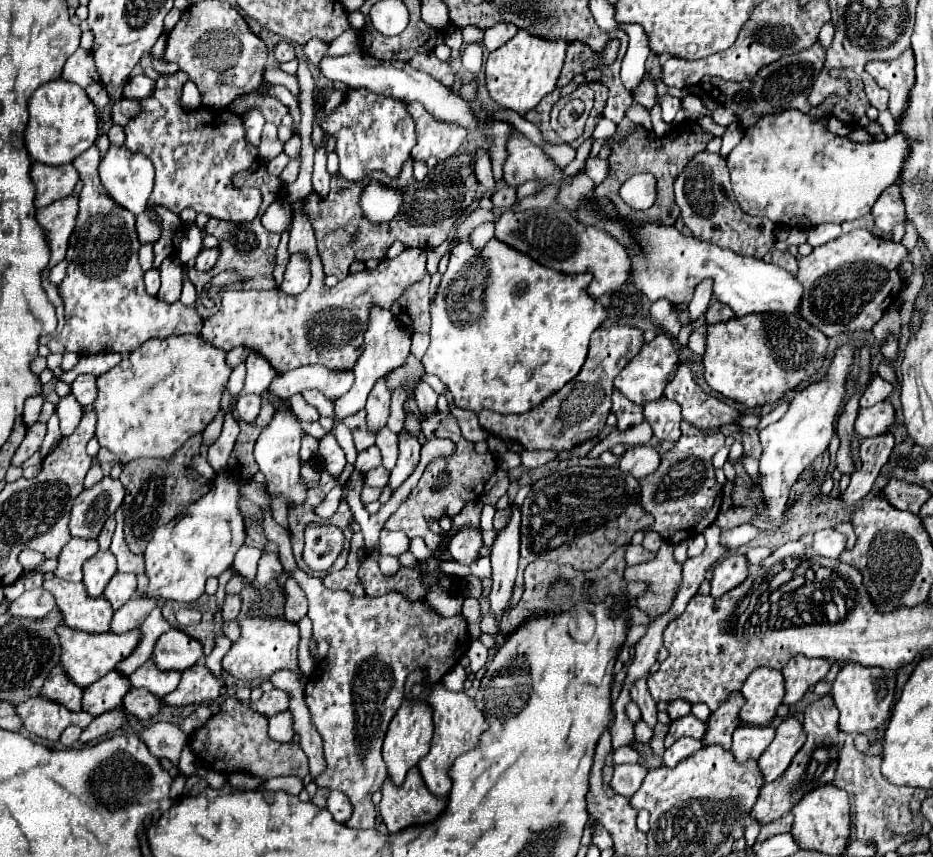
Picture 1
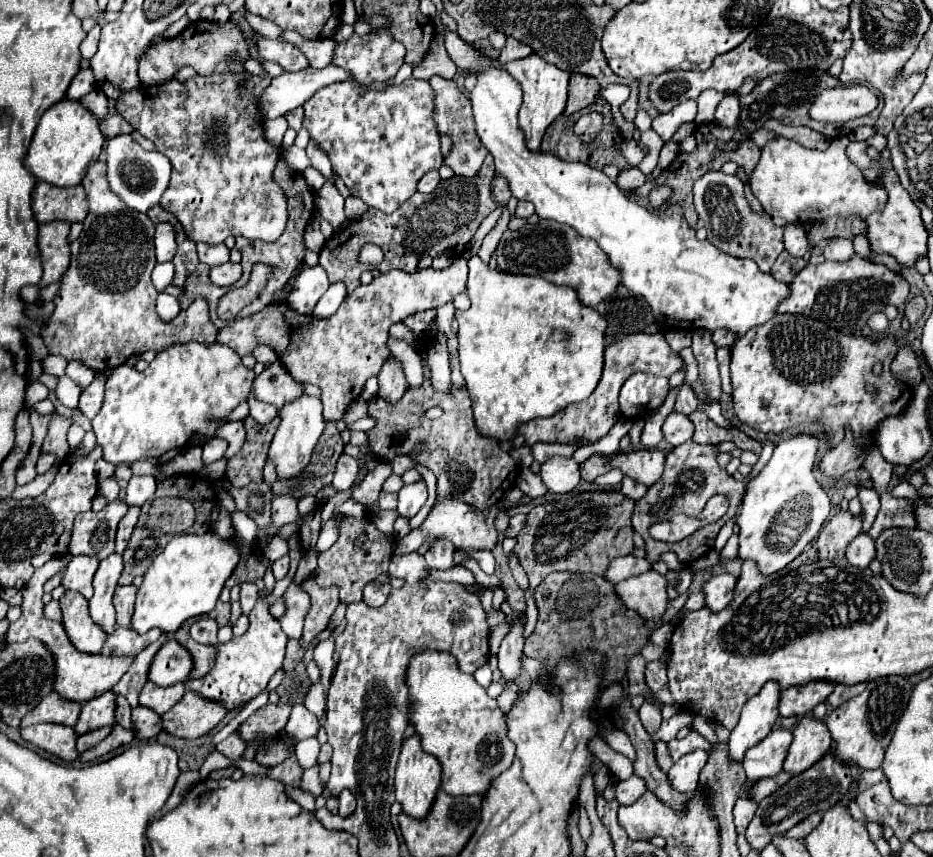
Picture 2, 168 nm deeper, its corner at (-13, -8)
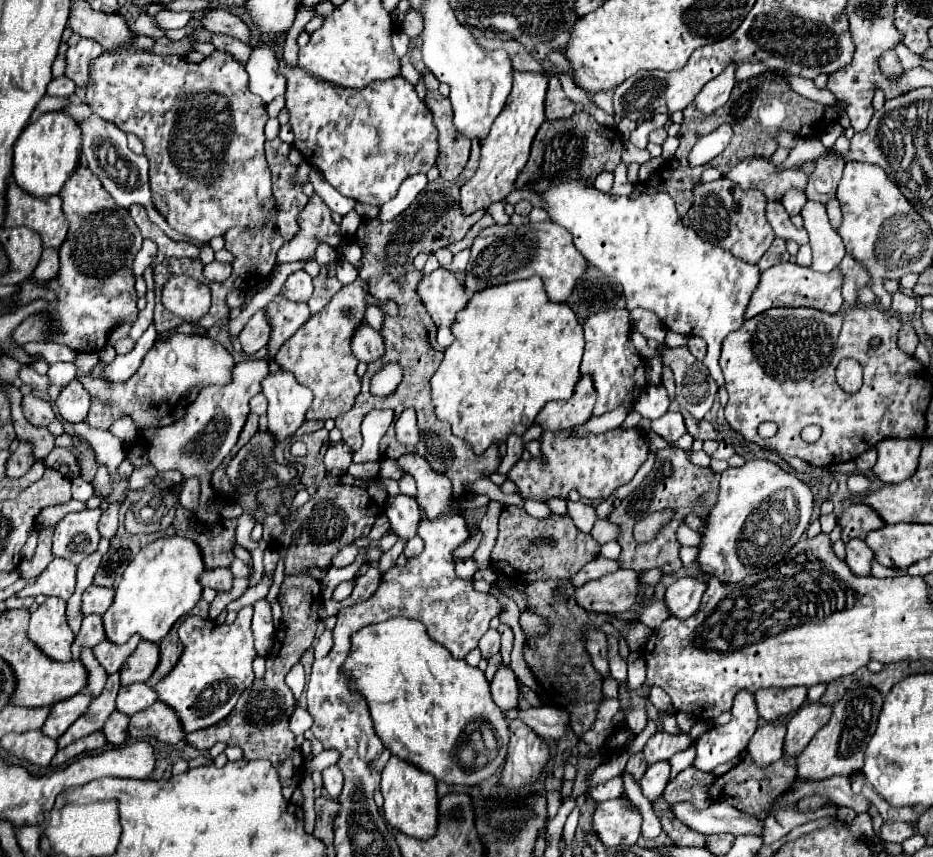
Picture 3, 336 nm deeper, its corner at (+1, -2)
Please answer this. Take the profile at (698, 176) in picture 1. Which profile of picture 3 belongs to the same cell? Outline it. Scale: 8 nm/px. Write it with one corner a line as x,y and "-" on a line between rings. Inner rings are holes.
721,177
717,181
699,183
695,187
691,225
697,235
701,235
701,239
731,251
735,257
747,263
757,263
775,239
775,233
765,219
765,205
767,199
765,195
761,195
761,191
741,191
737,183
727,177

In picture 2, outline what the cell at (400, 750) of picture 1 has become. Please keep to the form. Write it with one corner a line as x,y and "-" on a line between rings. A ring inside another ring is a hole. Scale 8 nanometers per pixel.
411,735
405,739
403,747
401,747
401,755
399,755
399,763
397,763
397,773
395,773
395,797
403,807
403,813
411,815
411,817
425,817
429,813
429,807
433,803
433,797
439,789
441,783
441,765
439,761
425,753
423,747
419,745
419,735

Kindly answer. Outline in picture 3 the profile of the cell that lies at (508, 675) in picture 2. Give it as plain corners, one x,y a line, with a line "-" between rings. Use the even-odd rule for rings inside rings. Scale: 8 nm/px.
505,665
499,667
495,679
491,681
491,695
497,707
503,711
503,715
507,715
509,709
517,709
517,699
519,699
517,679
509,667

